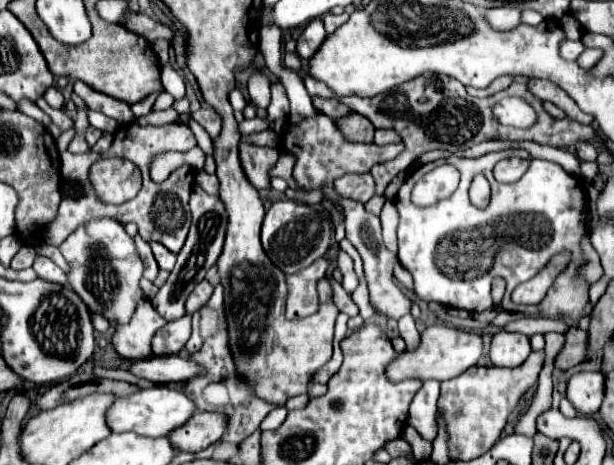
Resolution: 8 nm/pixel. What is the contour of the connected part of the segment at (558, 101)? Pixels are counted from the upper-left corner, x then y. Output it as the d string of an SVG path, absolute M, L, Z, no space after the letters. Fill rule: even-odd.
M531 78L527 85L529 85L529 89L535 97L539 97L542 101L554 103L559 109L563 109L567 113L567 117L573 117L575 121L581 121L581 123L591 123L593 121L593 117L583 113L581 109L577 109L577 103L554 82L548 79Z

